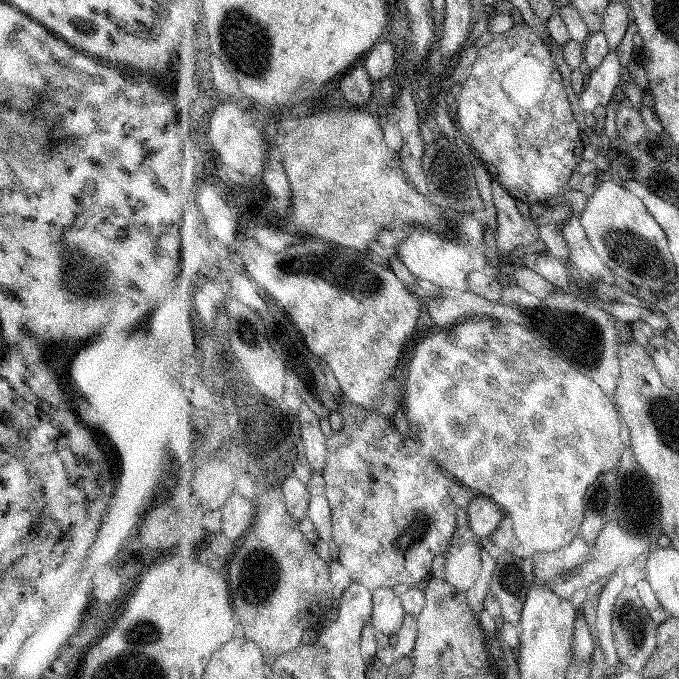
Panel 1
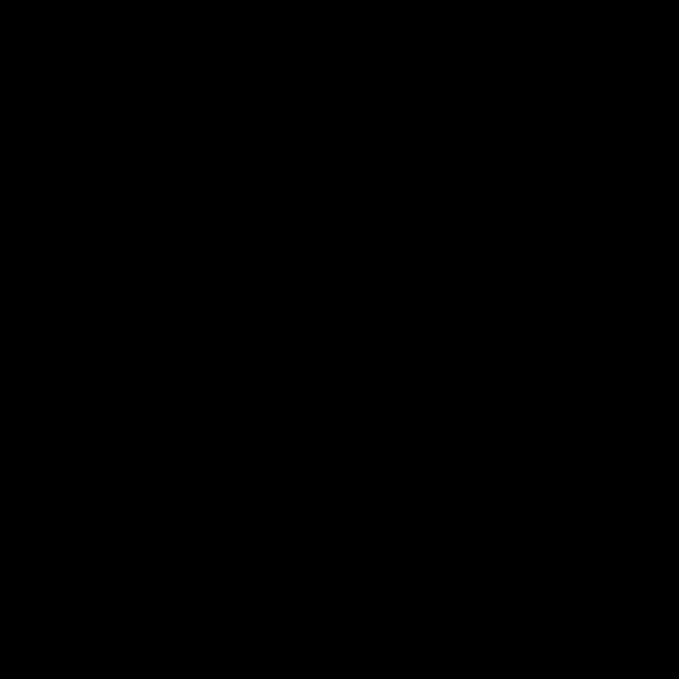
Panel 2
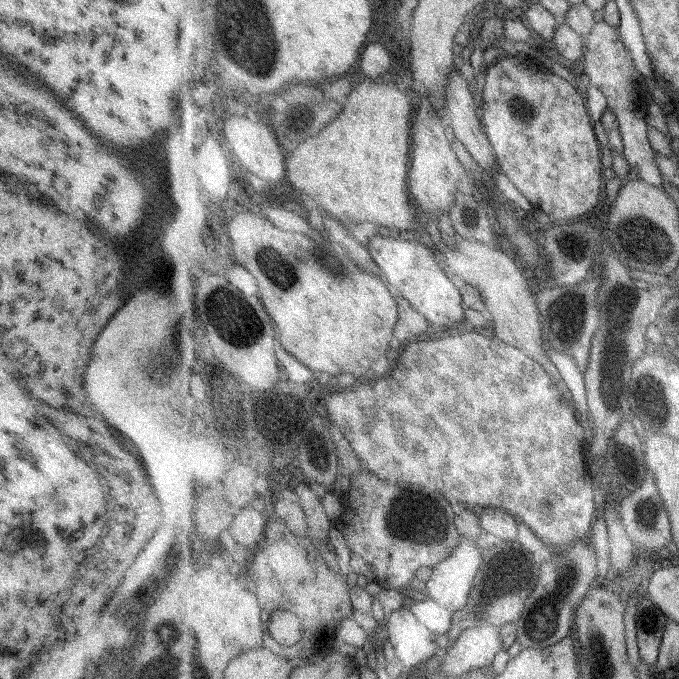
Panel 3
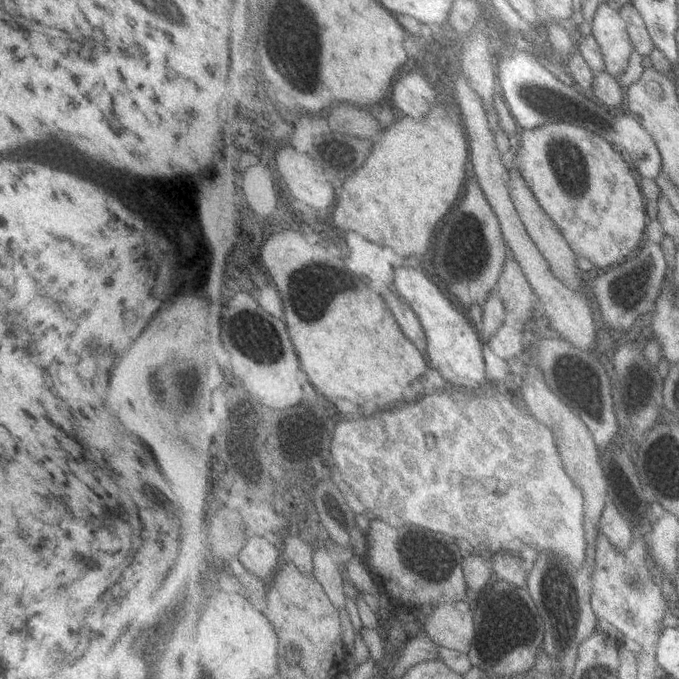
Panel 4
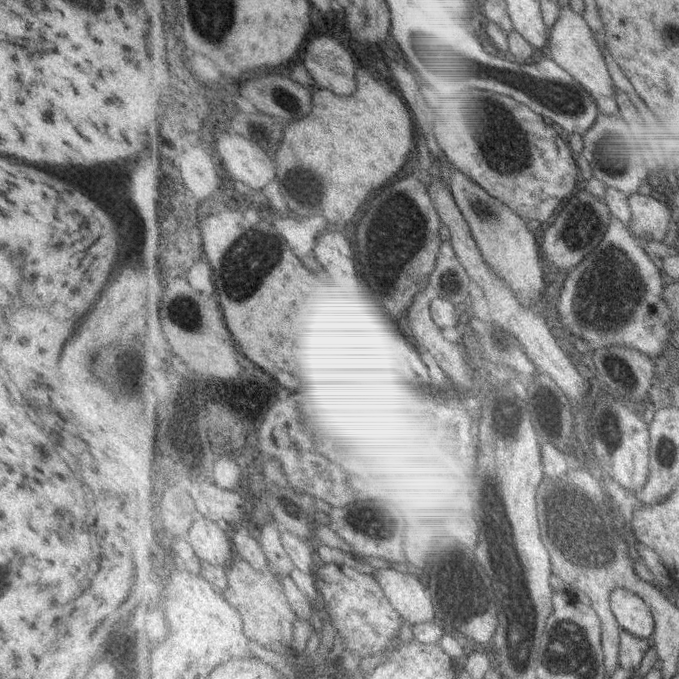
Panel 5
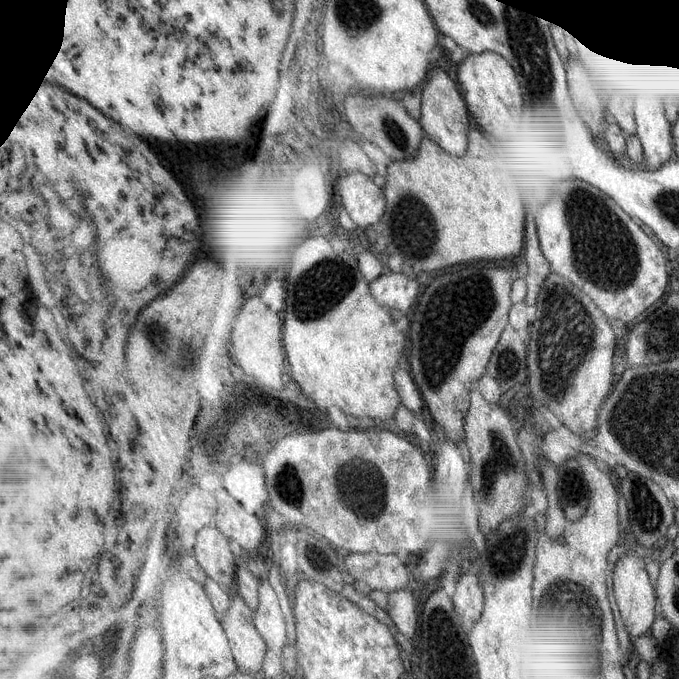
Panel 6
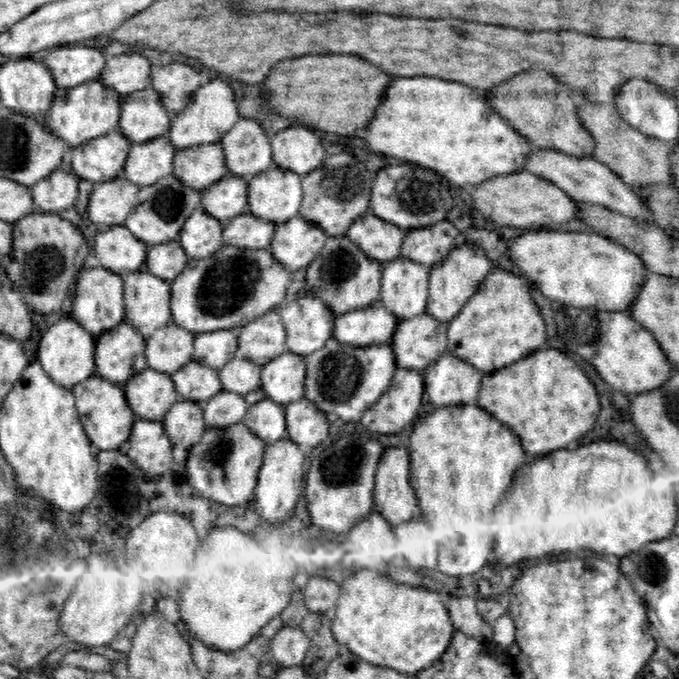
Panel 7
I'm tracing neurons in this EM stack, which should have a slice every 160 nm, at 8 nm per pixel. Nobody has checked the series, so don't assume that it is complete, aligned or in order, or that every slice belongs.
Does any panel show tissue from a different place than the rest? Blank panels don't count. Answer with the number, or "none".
7

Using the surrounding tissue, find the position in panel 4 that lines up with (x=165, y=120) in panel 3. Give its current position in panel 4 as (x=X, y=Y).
(x=208, y=140)

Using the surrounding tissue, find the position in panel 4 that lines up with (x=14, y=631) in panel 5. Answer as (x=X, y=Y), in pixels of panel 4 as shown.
(x=58, y=638)

